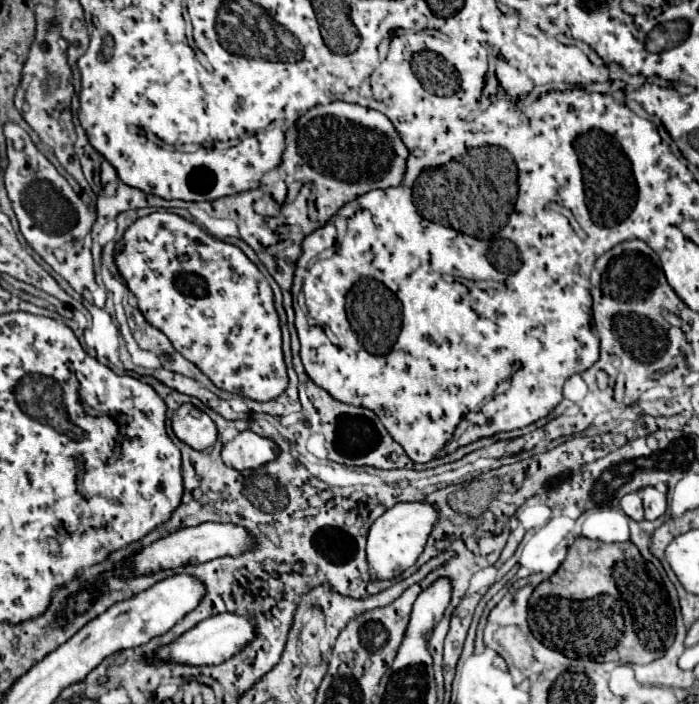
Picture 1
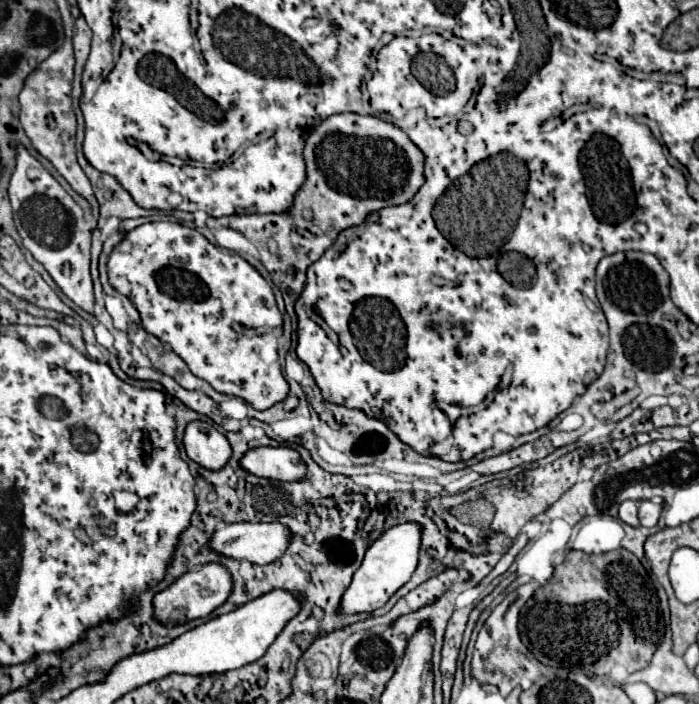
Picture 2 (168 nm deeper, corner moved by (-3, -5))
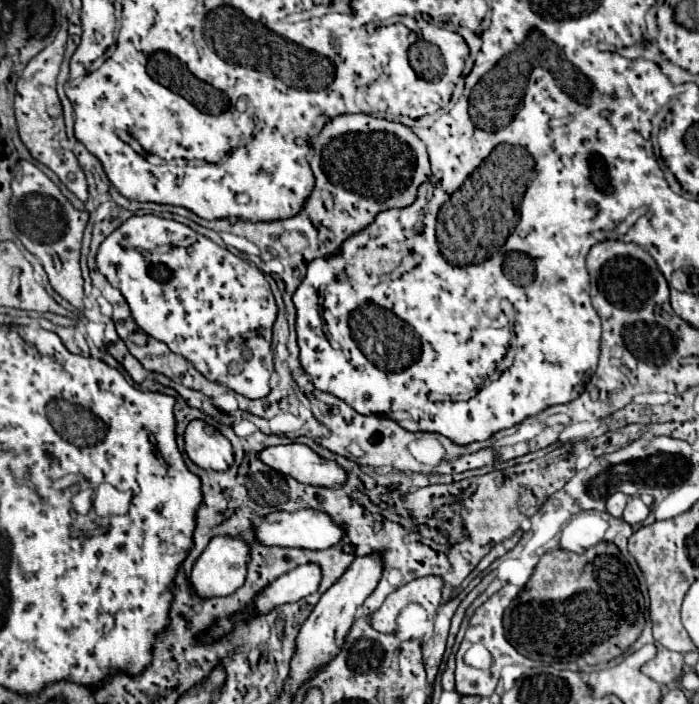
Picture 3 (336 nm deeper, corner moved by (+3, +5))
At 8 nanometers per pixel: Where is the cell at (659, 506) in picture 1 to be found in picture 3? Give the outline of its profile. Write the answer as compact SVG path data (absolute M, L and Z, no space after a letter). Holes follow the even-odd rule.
M634 495L634 497L628 499L628 505L626 505L626 509L624 509L622 519L624 519L626 523L634 525L634 523L642 523L642 521L648 517L648 513L650 513L650 509L642 503L642 499L640 499L638 495Z

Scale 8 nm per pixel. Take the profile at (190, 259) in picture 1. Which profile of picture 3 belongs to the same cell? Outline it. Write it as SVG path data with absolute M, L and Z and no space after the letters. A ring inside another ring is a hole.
M134 215L122 223L102 241L96 263L110 285L128 301L140 329L190 361L208 381L216 381L248 399L270 393L268 381L274 371L272 325L278 307L258 267L218 247L188 225L156 215ZM180 247L192 249L192 255L168 257ZM244 345L254 353L248 361L242 359Z

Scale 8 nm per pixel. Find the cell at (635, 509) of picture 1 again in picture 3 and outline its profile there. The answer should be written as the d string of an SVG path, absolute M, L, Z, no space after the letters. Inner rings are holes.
M614 493L612 497L608 497L606 501L606 511L612 515L612 517L622 517L622 511L626 507L626 495L624 493Z

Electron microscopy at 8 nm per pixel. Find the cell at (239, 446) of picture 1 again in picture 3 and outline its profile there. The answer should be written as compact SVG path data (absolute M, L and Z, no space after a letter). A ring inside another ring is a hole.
M300 443L268 447L260 453L260 459L272 469L314 487L344 485L348 477L342 465L338 465L336 461L322 459L308 445L300 445Z

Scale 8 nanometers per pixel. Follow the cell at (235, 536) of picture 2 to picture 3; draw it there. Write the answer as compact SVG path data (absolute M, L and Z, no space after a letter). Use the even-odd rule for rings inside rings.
M300 509L300 511L280 511L270 513L262 521L256 523L256 537L262 545L278 545L278 547L300 547L300 549L328 549L336 545L344 537L346 529L332 521L328 513L316 509Z

